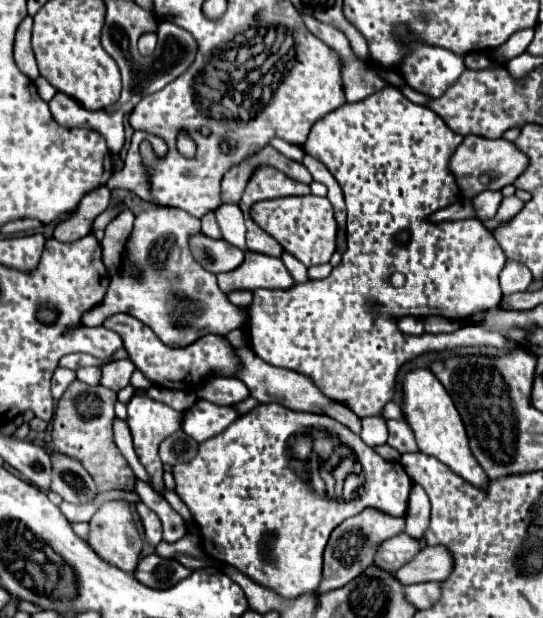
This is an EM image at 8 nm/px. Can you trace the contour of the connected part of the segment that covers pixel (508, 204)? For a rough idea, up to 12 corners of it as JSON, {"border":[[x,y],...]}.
{"border":[[505,197],[497,215],[489,221],[489,229],[511,219],[523,209],[521,199]]}

